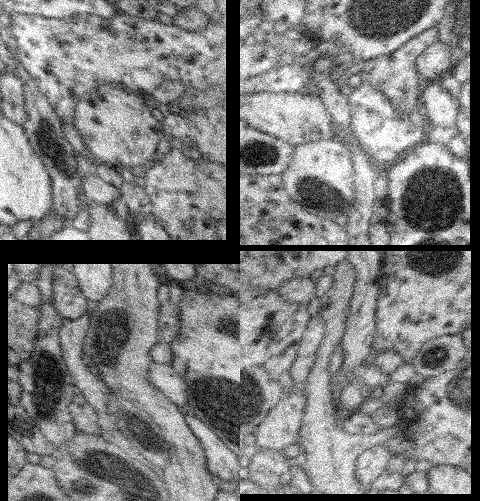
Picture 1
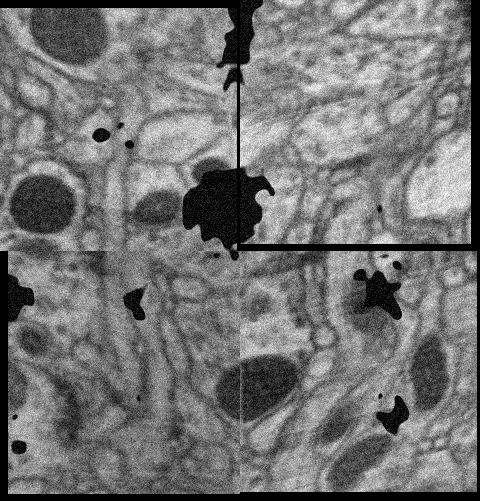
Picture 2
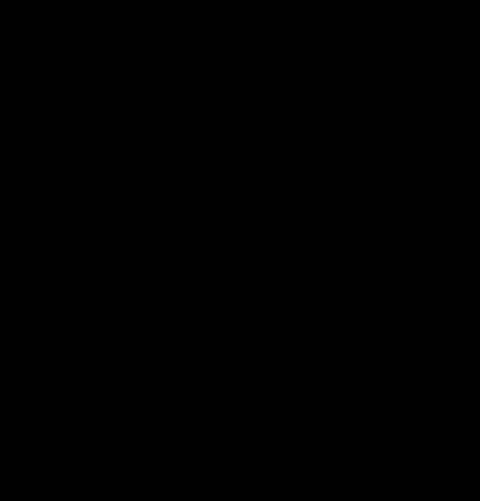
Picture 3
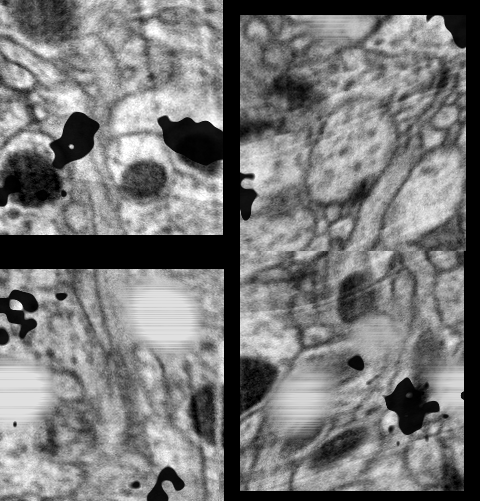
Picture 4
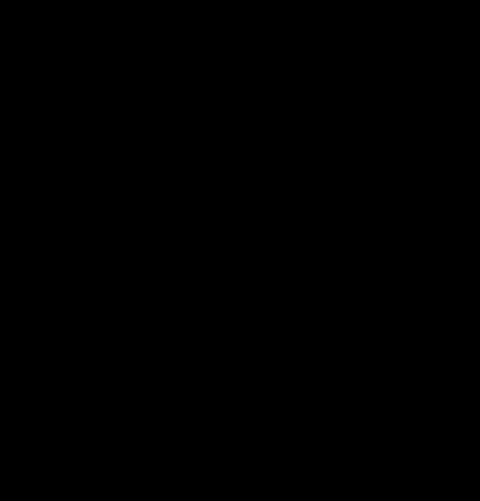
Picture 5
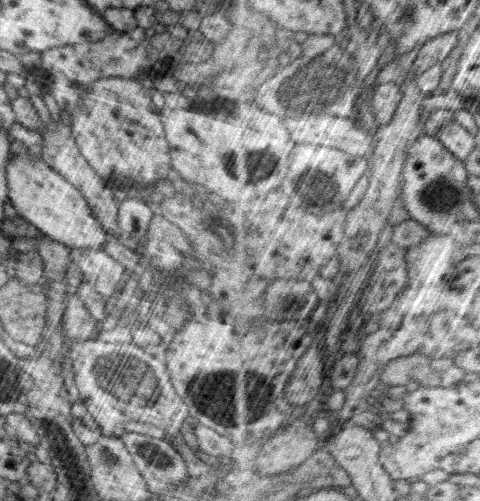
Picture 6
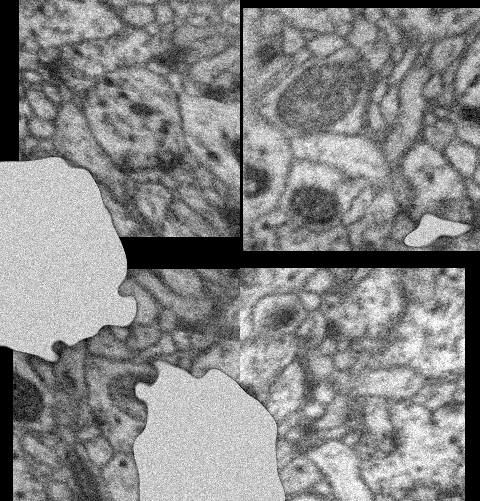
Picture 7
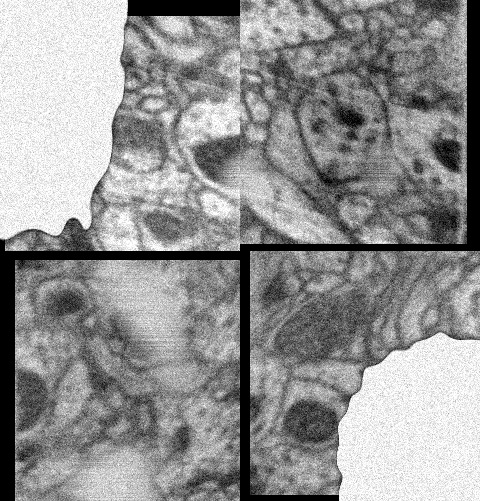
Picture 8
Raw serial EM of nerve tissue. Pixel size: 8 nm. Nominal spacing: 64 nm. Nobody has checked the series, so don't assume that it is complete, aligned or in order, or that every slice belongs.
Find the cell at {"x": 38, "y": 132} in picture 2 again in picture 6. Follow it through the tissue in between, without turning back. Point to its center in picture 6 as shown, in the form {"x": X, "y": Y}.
{"x": 458, "y": 141}

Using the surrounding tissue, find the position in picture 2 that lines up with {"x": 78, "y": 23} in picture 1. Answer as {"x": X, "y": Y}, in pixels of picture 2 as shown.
{"x": 377, "y": 43}

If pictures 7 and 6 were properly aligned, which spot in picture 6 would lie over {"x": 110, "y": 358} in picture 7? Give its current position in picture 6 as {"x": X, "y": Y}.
{"x": 91, "y": 337}

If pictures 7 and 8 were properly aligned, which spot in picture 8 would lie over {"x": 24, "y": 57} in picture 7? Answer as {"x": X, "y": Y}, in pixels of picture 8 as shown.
{"x": 247, "y": 58}

